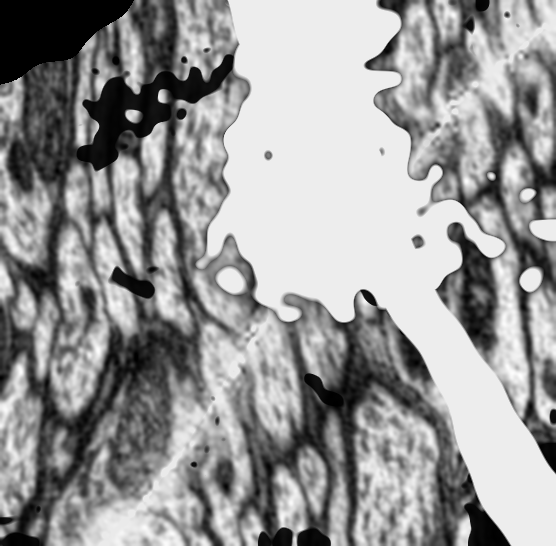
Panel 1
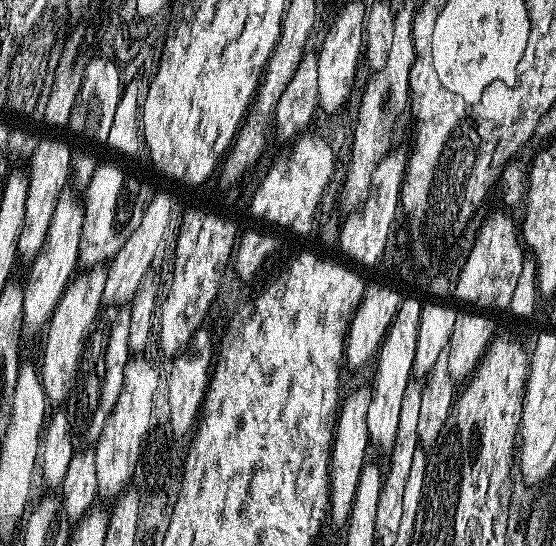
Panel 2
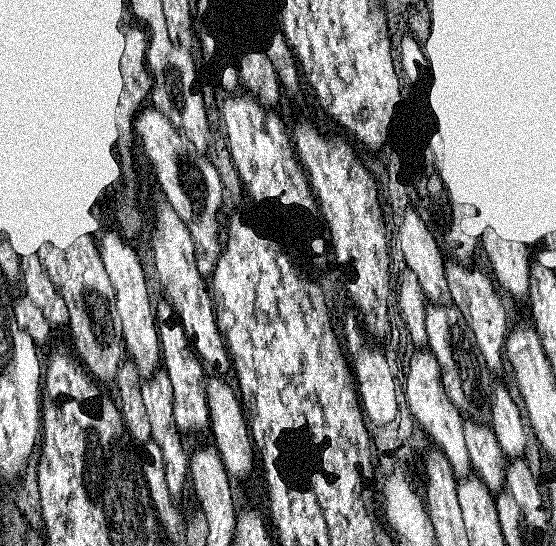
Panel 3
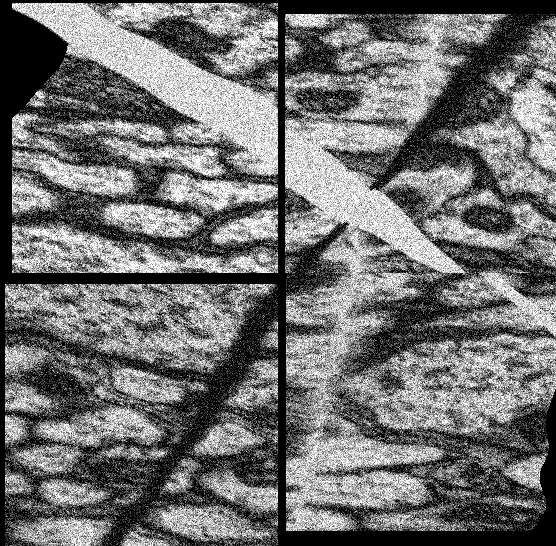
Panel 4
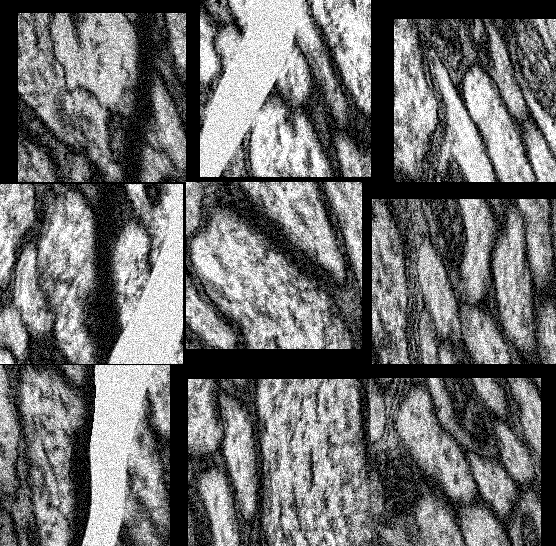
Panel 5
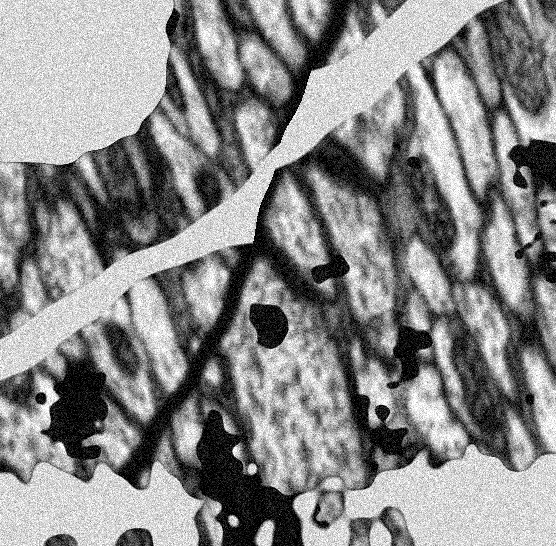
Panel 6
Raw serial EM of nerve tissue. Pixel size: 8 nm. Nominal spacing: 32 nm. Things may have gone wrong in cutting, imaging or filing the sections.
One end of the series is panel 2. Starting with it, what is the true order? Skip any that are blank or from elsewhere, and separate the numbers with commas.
2, 1, 5, 6, 4, 3

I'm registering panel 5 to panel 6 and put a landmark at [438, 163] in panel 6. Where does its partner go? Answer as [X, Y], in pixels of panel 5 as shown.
[470, 165]

